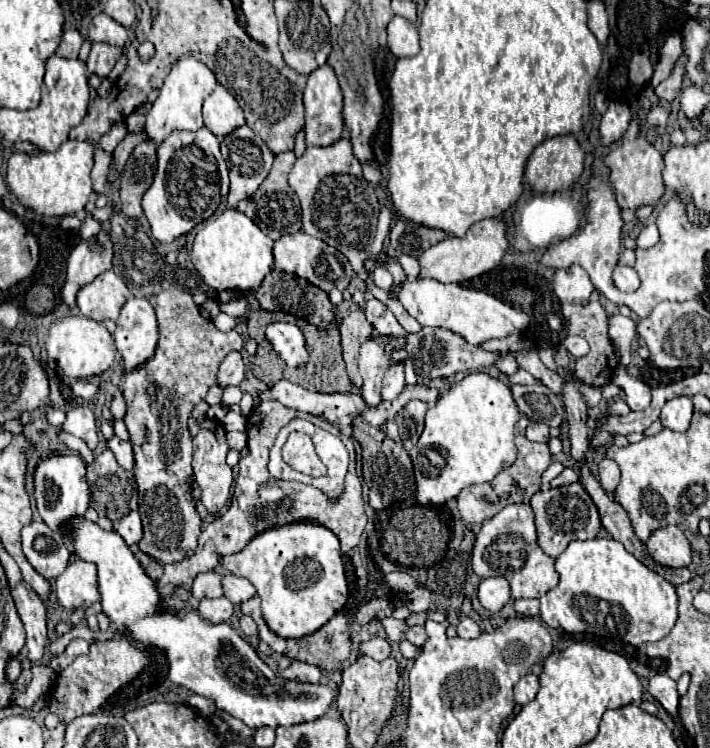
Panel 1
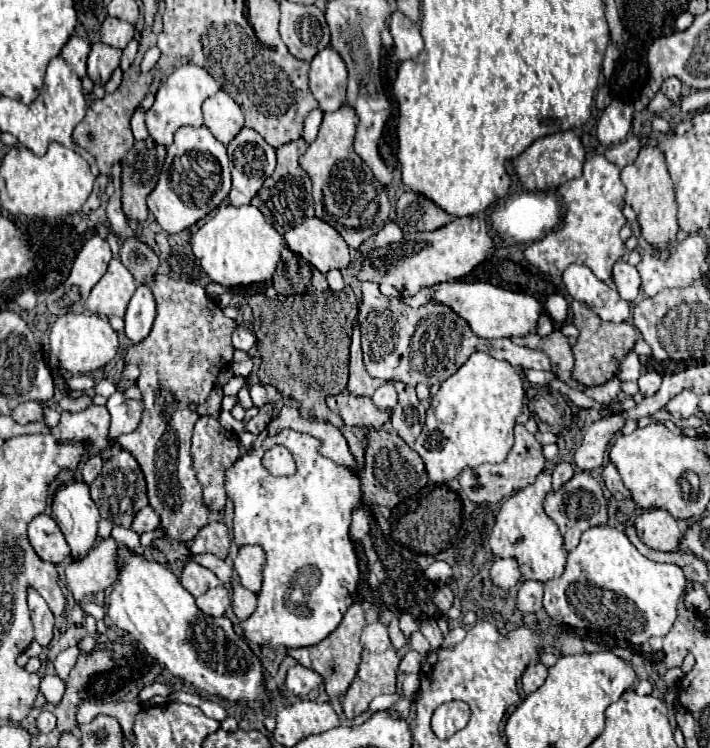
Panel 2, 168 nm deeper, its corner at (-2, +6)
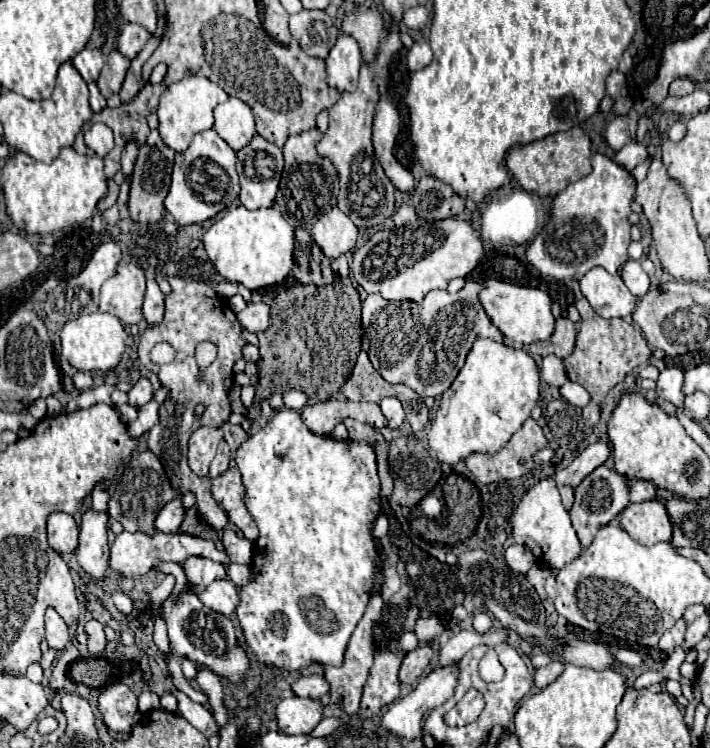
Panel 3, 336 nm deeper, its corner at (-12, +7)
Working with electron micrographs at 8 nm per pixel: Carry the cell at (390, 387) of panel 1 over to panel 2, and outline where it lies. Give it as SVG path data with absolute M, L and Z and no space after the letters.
M392 382L380 386L372 394L372 402L378 406L378 410L394 410L396 408L396 390L394 390Z

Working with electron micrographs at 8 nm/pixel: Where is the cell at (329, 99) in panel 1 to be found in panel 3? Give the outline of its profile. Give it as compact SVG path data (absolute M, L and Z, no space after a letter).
M340 33L336 45L330 49L326 57L328 85L340 93L354 91L358 85L360 67L362 67L362 57L358 43L346 33Z

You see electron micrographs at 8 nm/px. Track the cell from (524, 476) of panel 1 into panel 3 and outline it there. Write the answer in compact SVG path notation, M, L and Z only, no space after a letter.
M526 419L522 429L512 437L512 441L508 441L508 445L496 453L496 455L482 455L482 453L472 453L472 457L468 457L466 467L470 469L470 473L474 475L476 481L490 485L490 483L500 483L500 481L516 481L526 473L532 473L538 463L534 461L534 453L542 451L548 447L548 439L544 437L542 429L538 427L538 423L534 419Z

